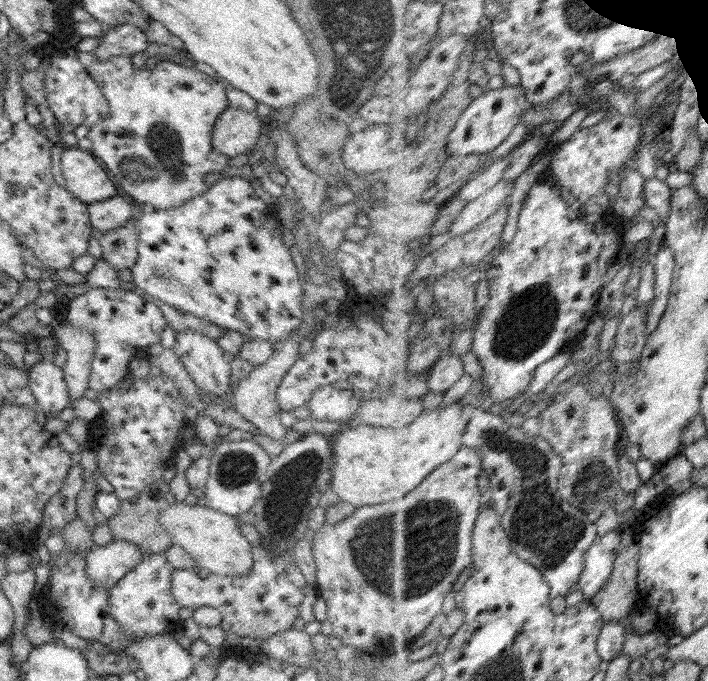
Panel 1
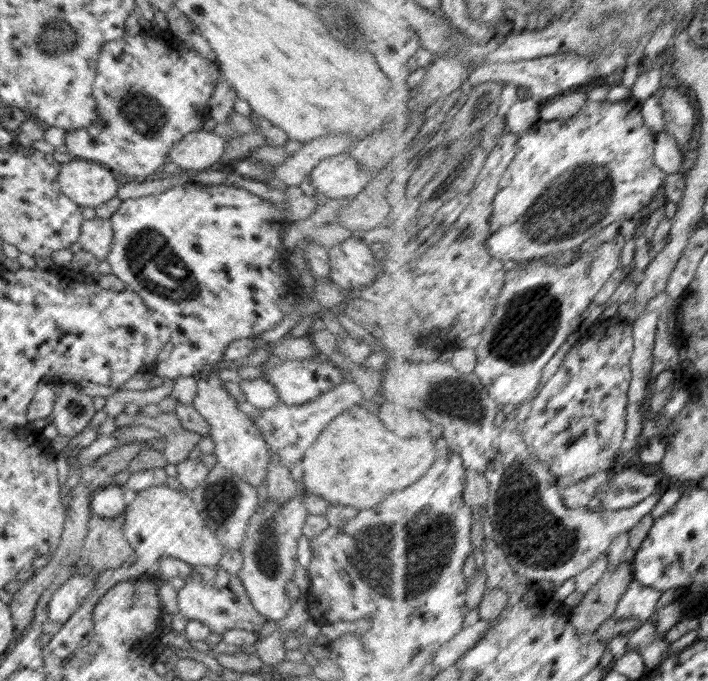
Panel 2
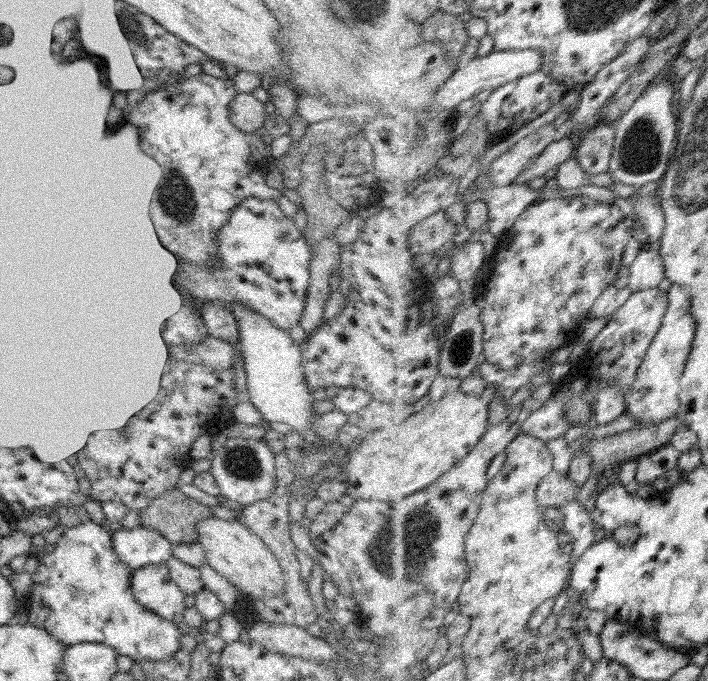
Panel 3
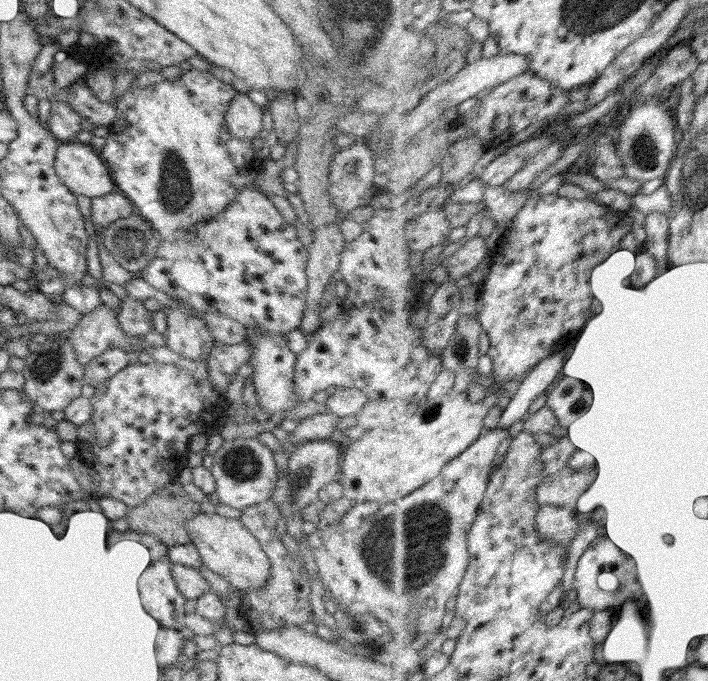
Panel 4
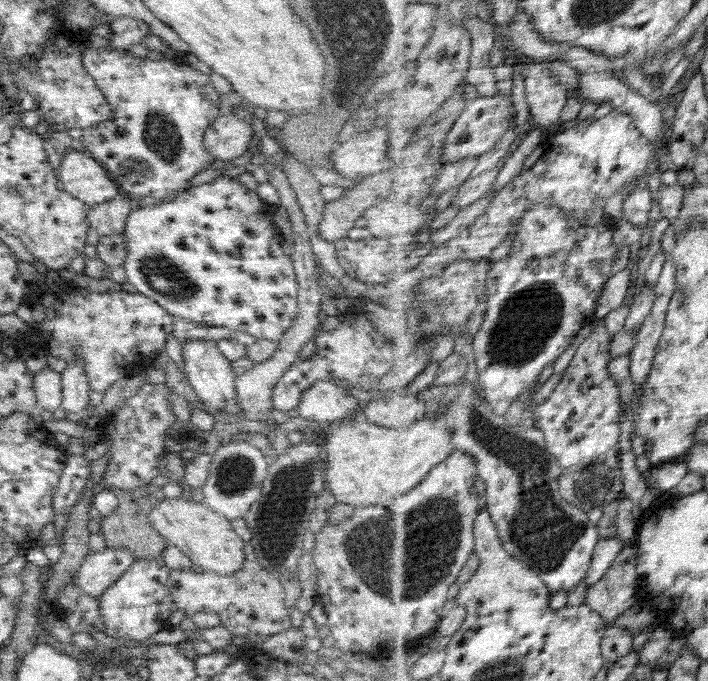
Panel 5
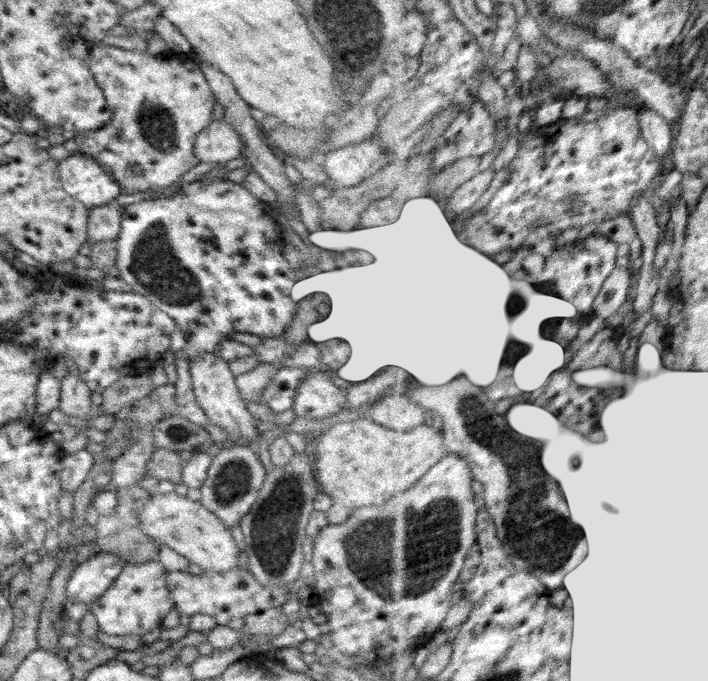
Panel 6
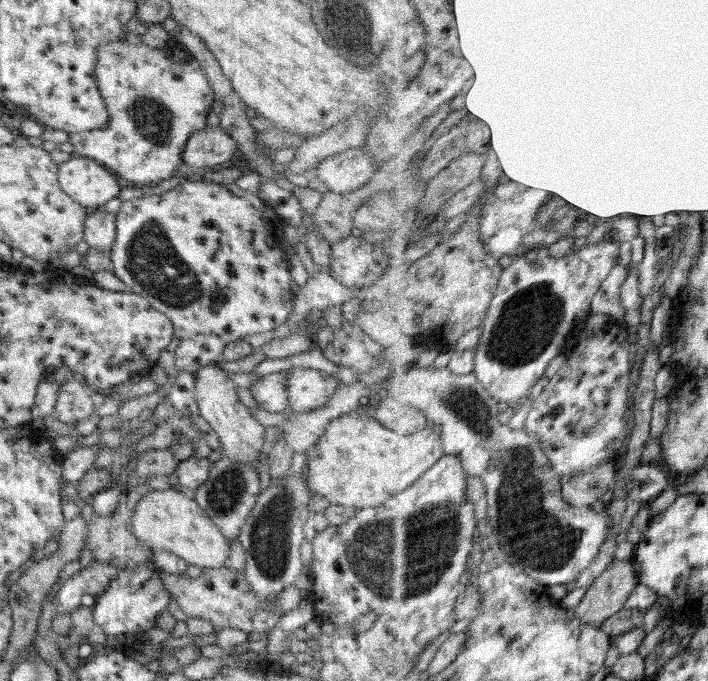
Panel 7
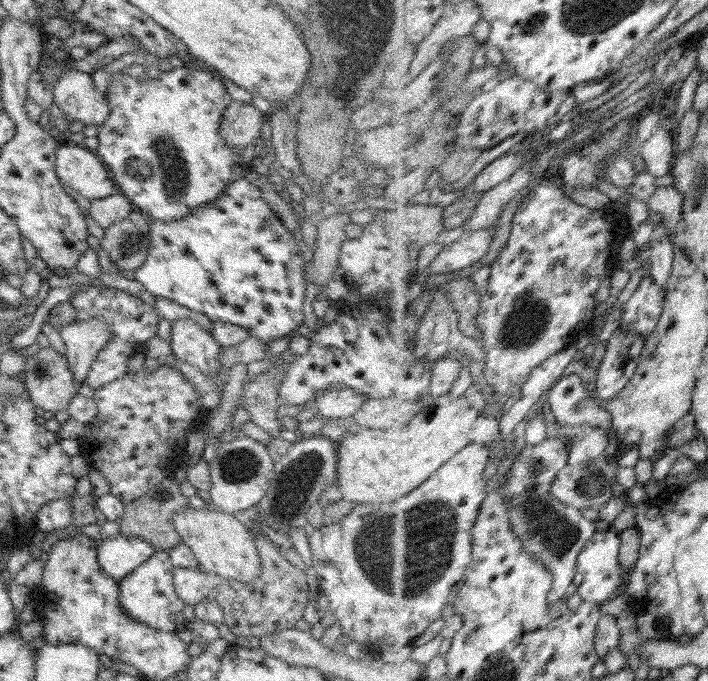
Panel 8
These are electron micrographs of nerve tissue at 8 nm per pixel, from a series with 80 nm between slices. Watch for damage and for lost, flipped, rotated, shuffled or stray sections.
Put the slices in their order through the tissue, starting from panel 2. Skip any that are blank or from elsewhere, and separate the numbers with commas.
2, 7, 6, 5, 1, 8, 4, 3

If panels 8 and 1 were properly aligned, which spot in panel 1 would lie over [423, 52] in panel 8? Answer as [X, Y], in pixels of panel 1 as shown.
[423, 52]

